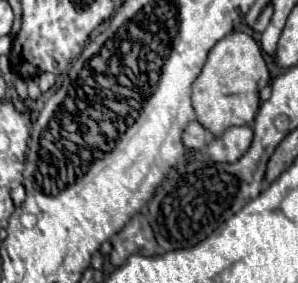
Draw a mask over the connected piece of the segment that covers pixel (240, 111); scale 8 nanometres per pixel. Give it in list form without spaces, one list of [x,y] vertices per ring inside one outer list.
[[[230,32],[210,50],[200,76],[194,80],[192,104],[198,122],[212,136],[220,136],[230,126],[254,122],[254,116],[260,108],[258,92],[268,84],[268,80],[268,68],[258,42],[246,32]]]

